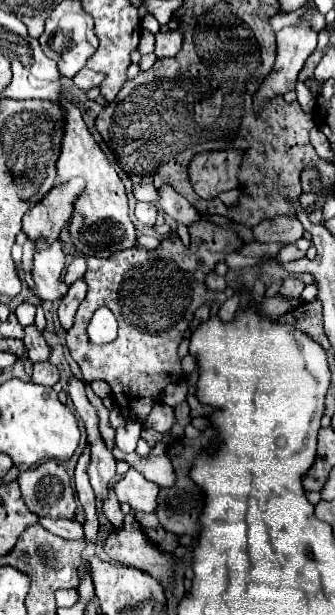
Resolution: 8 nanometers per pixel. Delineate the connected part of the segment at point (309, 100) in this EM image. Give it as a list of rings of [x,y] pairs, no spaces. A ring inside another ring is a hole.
[[[298,80],[295,90],[297,93],[297,101],[301,109],[306,113],[313,112],[316,104],[315,96],[305,86],[304,82]]]

